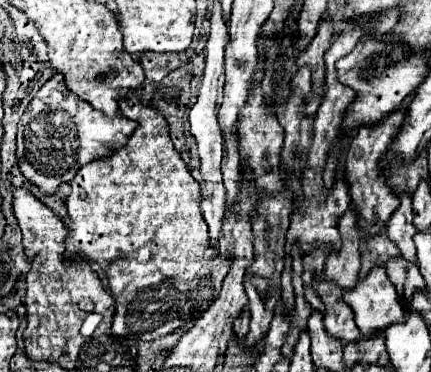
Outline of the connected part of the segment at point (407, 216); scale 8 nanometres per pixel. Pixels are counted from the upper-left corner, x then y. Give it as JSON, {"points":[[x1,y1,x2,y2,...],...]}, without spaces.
{"points":[[403,193,401,197,401,205,399,209,391,215,389,223,387,223,387,233,389,239,399,247,401,257,415,263,415,245,413,245,413,235,415,235,415,227,413,227,413,209,411,209,411,197,407,193]]}

